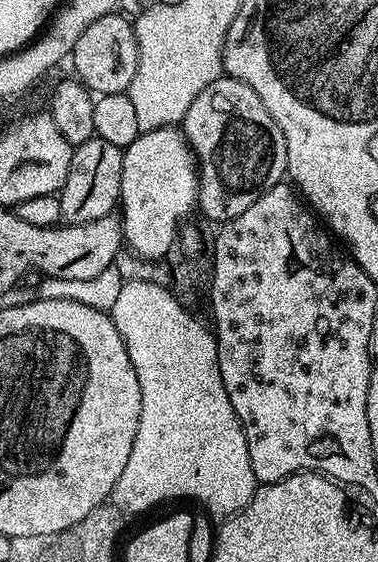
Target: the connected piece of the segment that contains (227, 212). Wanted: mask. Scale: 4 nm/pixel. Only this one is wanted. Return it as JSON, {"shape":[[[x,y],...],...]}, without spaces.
{"shape":[[[219,77],[185,112],[181,133],[191,147],[199,171],[198,209],[214,224],[232,222],[249,204],[284,181],[287,173],[285,136],[257,92],[241,80]]]}

